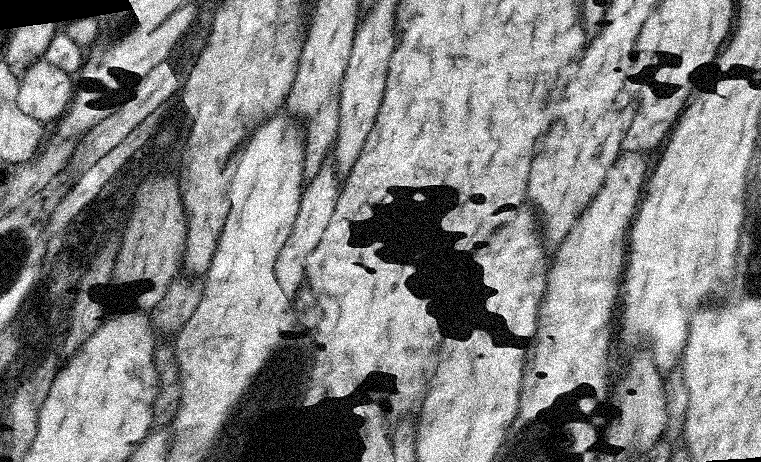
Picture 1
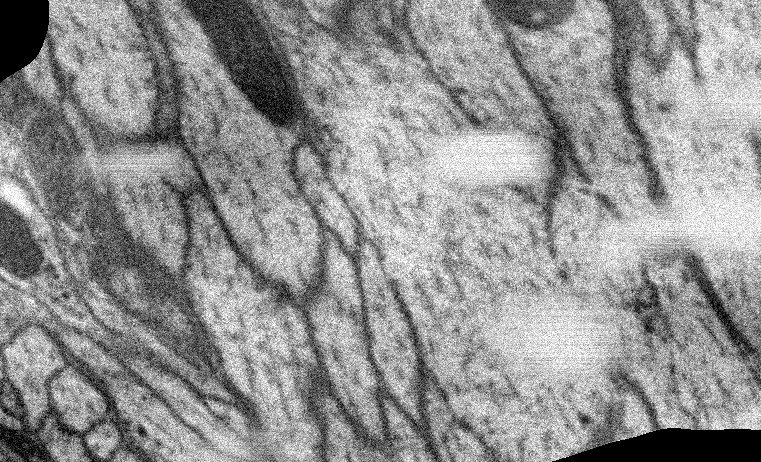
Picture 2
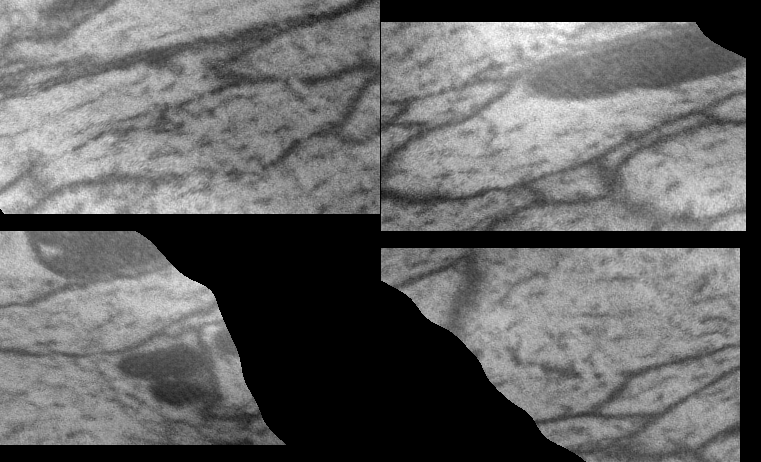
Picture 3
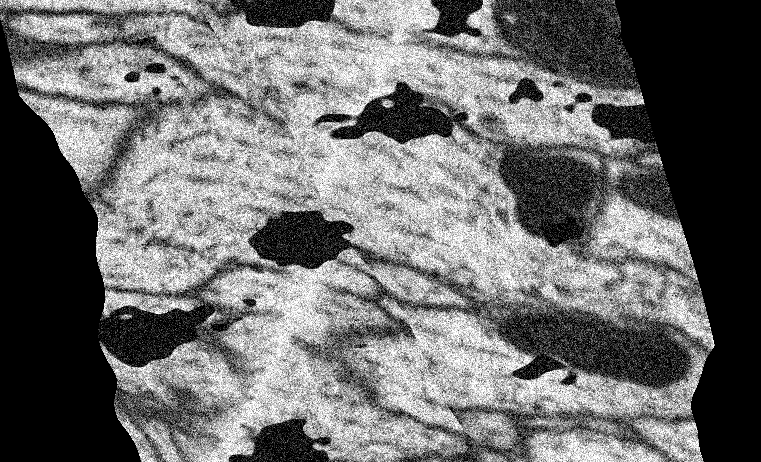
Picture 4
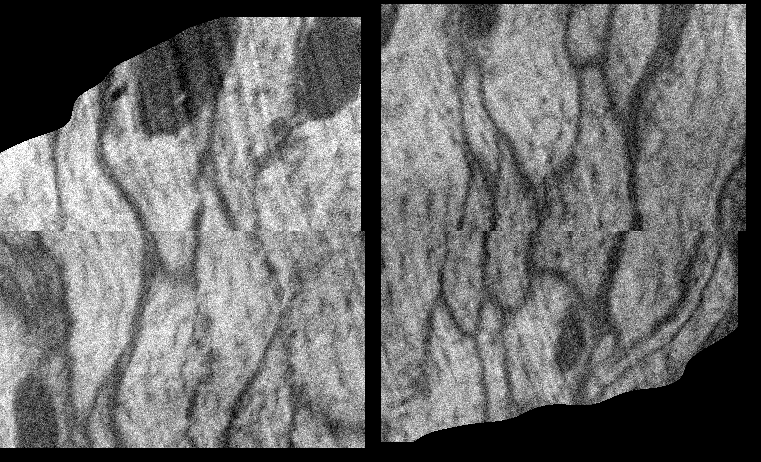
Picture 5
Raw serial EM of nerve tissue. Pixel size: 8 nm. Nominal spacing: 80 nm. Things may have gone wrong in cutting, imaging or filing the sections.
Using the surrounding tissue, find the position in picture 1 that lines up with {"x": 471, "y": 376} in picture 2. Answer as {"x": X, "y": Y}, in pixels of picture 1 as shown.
{"x": 434, "y": 62}

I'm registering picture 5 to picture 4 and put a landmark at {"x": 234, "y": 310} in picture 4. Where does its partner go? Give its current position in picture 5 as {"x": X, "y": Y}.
{"x": 485, "y": 311}

